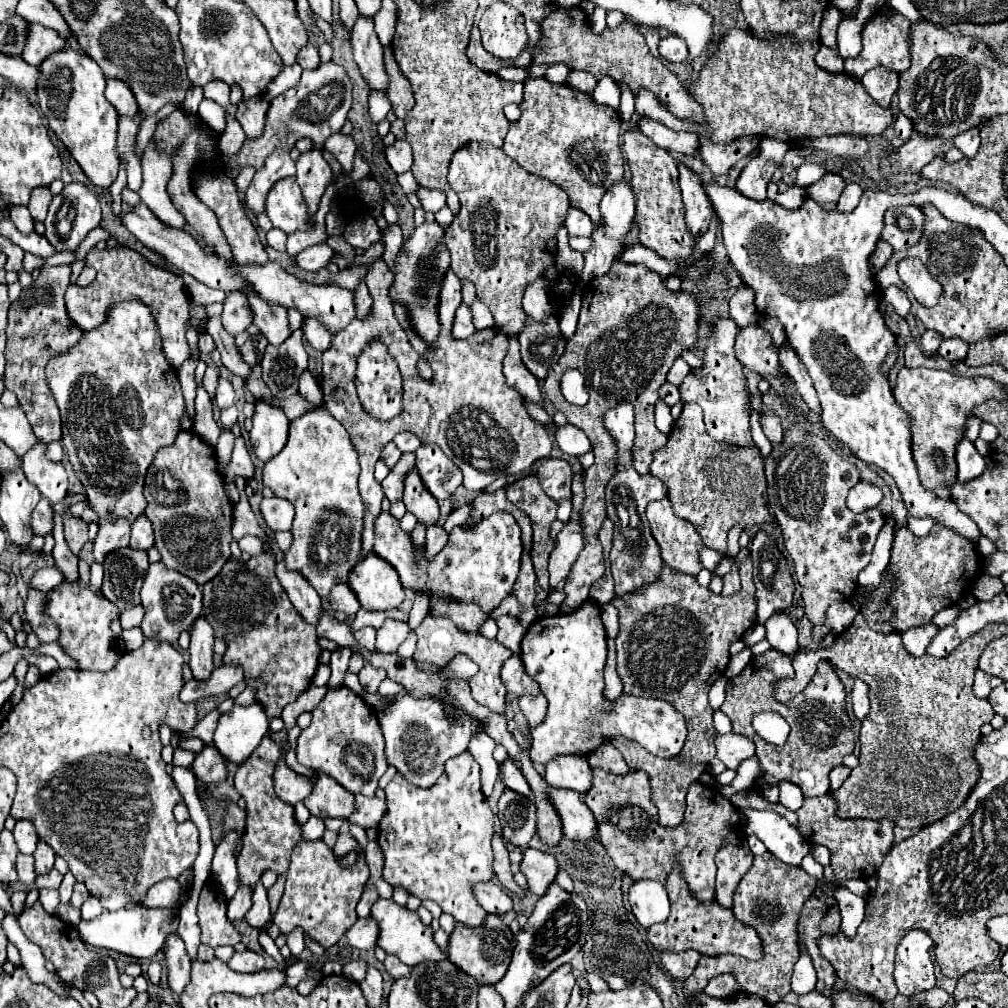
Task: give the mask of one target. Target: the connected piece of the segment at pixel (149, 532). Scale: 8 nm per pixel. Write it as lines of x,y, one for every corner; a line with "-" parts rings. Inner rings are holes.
145,514
137,516
137,520
131,526
131,548
149,550
153,546
153,524
149,524
149,518

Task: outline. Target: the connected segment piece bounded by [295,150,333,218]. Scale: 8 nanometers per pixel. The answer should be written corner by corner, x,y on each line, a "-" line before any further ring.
311,150
301,154
297,159
295,176
299,186
301,186
301,190
303,190
303,196
307,200
309,214
313,218
325,188
333,180
331,166
325,162
321,151

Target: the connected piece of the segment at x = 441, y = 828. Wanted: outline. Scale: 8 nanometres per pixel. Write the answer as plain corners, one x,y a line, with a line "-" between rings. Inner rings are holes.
469,752
445,762
445,772
439,776
437,784
421,790
409,782
405,782
399,774
385,788
387,794
387,812
379,822
379,846
385,856
383,876
389,884
405,886
413,896
421,900
433,900
441,906
443,912
451,914
455,922
463,922
469,926
481,926
487,912
477,904
473,896
473,884
489,882
493,878
493,810
487,802
487,796
481,790
479,780
479,764

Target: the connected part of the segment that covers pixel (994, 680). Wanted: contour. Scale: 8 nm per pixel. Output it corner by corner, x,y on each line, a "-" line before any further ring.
977,670
977,672
975,672
973,692
975,692
977,698
987,698
989,692
991,692
995,686
999,686
999,684
1003,684
1003,680
1001,680
999,676
989,676
989,672

